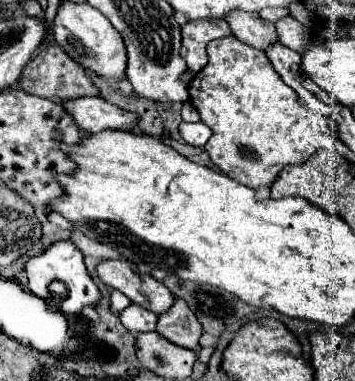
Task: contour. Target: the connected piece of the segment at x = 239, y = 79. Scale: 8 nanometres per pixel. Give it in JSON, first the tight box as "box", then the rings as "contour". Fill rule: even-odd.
{"box":[187,36,329,188],"contour":[[[227,36],[209,42],[207,54],[209,54],[207,66],[195,74],[187,88],[191,104],[201,114],[201,122],[213,130],[213,136],[205,144],[205,150],[211,162],[223,174],[237,182],[247,182],[249,188],[261,186],[269,188],[287,164],[305,162],[305,158],[309,158],[315,150],[323,146],[323,138],[327,136],[329,130],[323,130],[319,118],[305,104],[299,102],[297,94],[289,86],[285,86],[281,78],[277,78],[277,72],[273,70],[265,52],[249,48],[247,44],[241,44],[237,38]]]}

